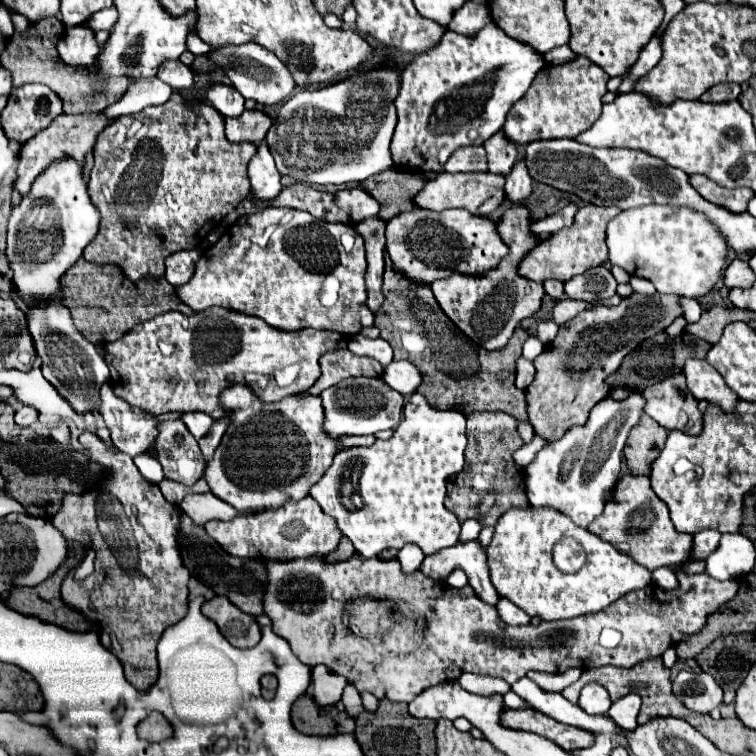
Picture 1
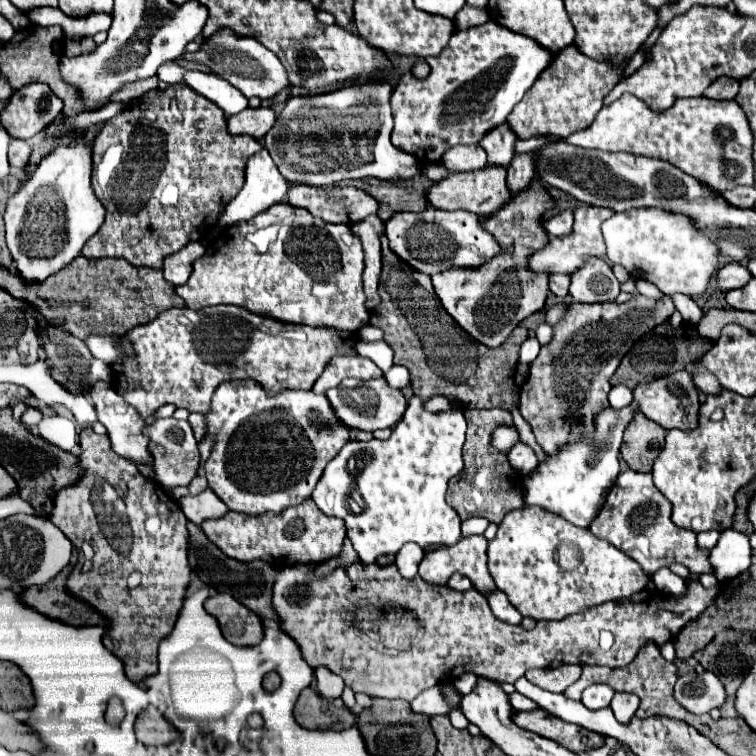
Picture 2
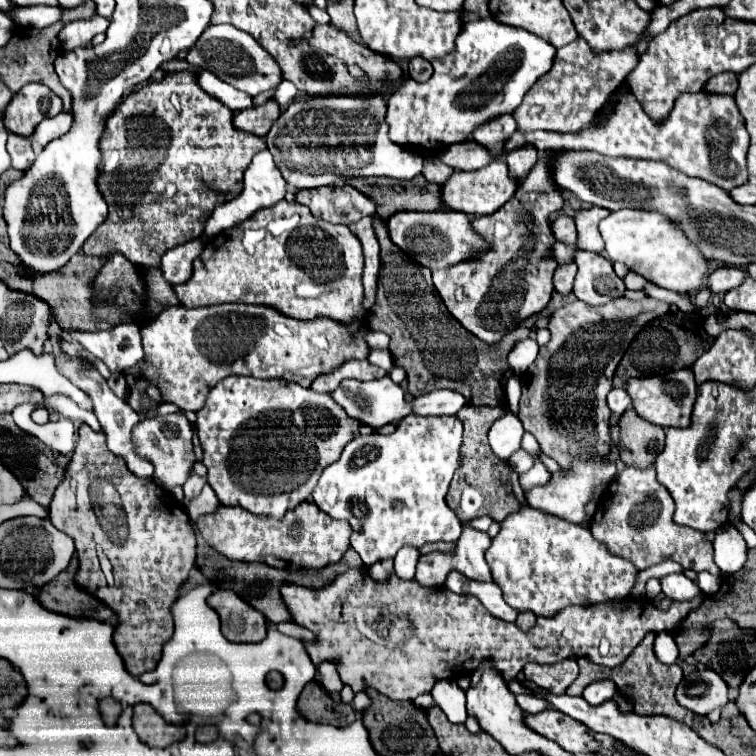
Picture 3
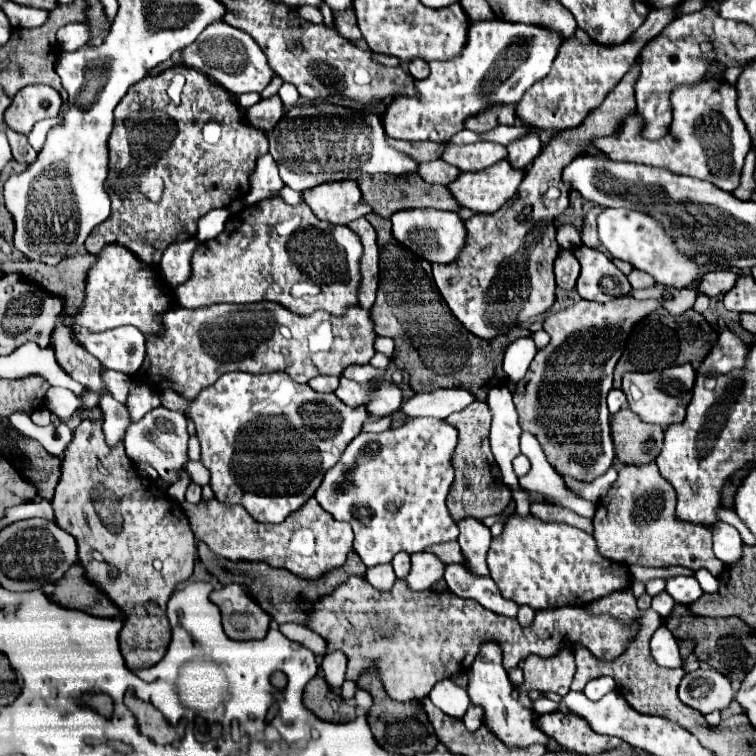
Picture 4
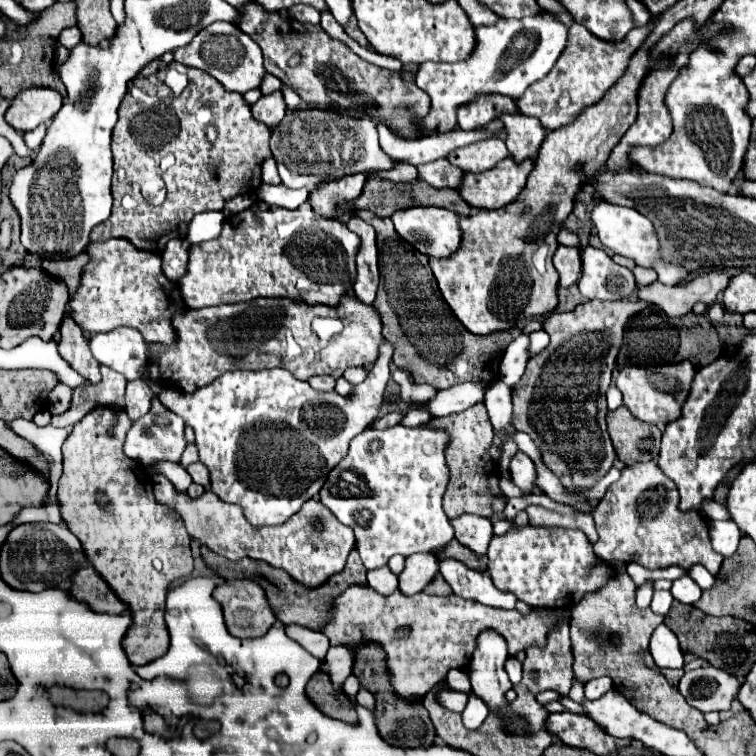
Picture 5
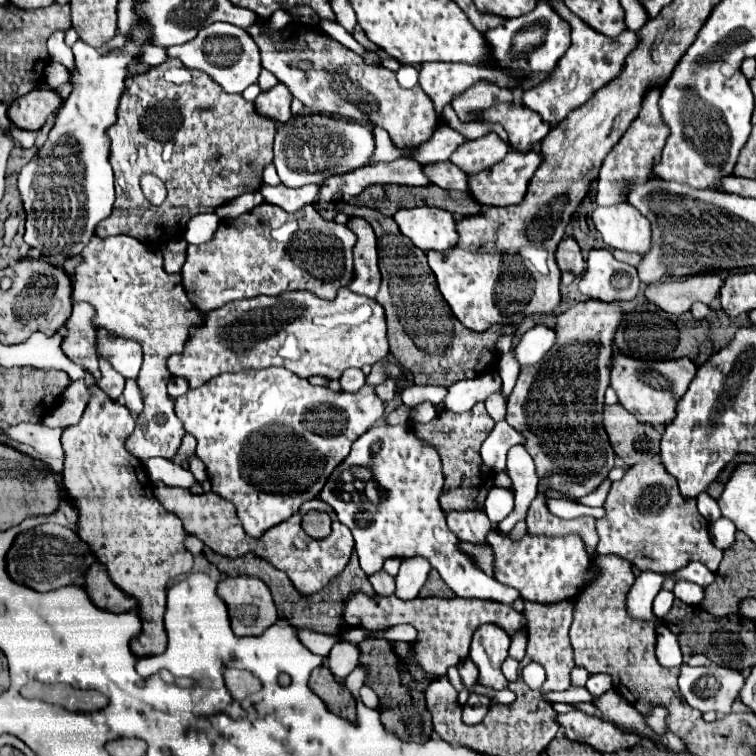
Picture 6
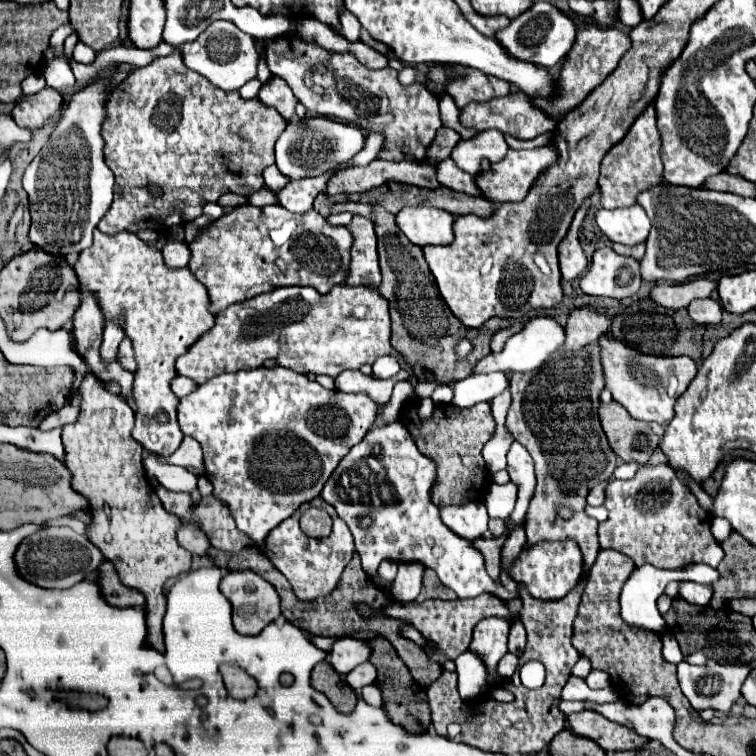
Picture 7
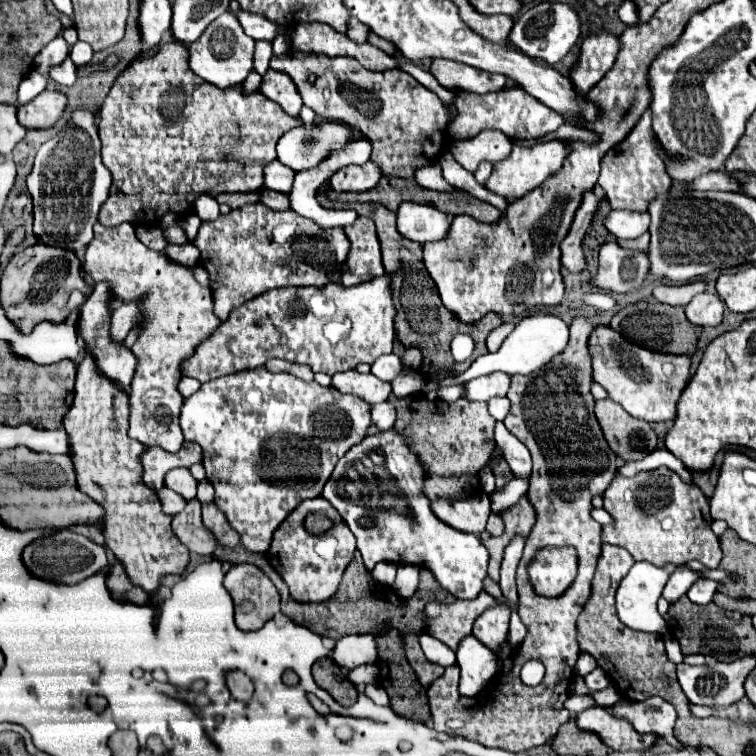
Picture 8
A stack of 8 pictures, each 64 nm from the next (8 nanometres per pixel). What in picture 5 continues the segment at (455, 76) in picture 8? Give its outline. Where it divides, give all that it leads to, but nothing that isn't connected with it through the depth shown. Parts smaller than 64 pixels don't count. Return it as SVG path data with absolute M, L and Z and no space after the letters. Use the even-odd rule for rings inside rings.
M482 96L482 100L474 100L474 104L462 104L462 108L458 108L458 126L464 130L474 130L492 122L504 110L516 110L510 96Z

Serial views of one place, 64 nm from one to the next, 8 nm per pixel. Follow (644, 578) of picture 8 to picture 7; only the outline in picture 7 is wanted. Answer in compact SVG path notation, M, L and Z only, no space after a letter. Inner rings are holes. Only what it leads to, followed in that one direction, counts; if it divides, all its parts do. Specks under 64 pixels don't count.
M650 564L644 566L636 566L634 572L628 576L622 594L620 594L620 616L622 620L626 620L626 624L642 628L642 630L650 630L650 632L664 632L666 630L666 622L662 618L662 614L656 608L656 600L662 596L666 584L670 580L692 580L692 582L702 582L702 584L712 584L714 580L718 580L718 570L704 566L704 564L694 564L686 570L662 570L662 568L654 568Z

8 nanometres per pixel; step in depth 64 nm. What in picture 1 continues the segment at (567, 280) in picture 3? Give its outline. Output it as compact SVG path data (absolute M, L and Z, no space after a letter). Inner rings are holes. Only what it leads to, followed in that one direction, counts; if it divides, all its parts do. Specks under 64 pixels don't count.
M546 280L544 290L552 298L562 298L564 296L564 282L562 280Z

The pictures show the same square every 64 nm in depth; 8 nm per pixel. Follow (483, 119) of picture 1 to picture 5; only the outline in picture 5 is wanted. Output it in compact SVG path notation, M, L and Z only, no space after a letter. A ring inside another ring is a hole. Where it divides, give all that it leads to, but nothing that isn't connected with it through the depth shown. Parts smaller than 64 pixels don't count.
M540 12L538 16L520 20L500 18L492 26L478 26L476 50L466 62L426 62L416 72L418 88L422 88L432 100L430 114L420 124L422 134L428 136L458 128L456 106L474 100L474 96L478 94L498 92L512 98L520 98L530 84L544 78L552 70L552 66L566 48L566 38L566 24L562 24L552 12Z

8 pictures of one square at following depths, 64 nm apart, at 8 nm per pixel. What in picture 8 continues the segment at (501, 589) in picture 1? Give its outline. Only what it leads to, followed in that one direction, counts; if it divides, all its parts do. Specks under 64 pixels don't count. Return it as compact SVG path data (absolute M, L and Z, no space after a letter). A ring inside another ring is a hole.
M544 548L528 568L534 590L542 596L560 596L576 578L574 548Z

